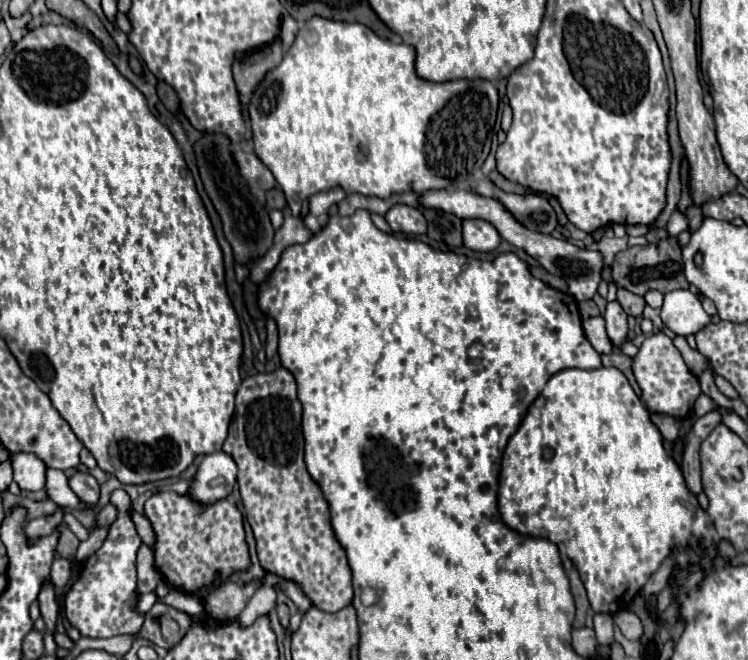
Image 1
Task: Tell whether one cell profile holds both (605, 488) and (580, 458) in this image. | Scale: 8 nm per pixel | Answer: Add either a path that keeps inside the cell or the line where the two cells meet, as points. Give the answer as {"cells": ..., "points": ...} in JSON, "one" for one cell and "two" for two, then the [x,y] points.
{"cells":"one","points":[[600,470],[590,460]]}

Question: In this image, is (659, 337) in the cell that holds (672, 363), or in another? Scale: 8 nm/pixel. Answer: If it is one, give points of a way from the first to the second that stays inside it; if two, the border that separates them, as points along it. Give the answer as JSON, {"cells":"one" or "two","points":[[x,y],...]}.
{"cells":"one","points":[[662,351]]}

